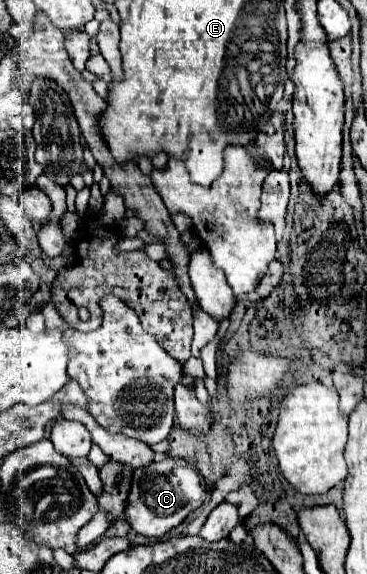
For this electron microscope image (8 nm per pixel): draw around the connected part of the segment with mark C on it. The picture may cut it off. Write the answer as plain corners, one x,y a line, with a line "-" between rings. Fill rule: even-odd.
165,457
133,471
131,493
127,499
127,523
145,537
163,537
177,527
191,511
199,509
205,499
201,473
185,459

